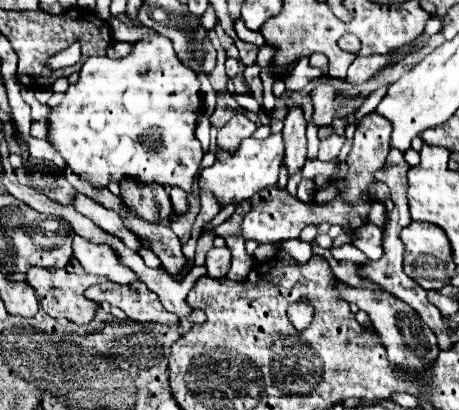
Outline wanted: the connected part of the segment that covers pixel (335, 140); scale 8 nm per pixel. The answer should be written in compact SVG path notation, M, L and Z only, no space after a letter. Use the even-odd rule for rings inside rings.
M330 135L328 139L324 139L324 141L320 143L318 159L320 159L320 161L332 161L332 159L340 153L344 141L346 141L346 137L340 137L340 135Z

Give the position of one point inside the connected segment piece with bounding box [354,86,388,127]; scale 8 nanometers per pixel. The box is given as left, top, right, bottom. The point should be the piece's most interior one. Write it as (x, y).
(369, 105)

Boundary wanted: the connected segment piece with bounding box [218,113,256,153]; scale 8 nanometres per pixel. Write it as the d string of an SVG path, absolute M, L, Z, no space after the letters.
M236 113L232 121L228 121L220 131L218 131L218 145L226 149L228 153L236 153L240 139L250 137L256 131L256 123L252 123L246 115Z

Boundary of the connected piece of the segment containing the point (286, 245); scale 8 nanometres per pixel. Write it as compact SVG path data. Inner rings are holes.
M300 239L282 240L282 243L280 243L280 251L288 251L298 263L306 263L314 255L310 243L301 241Z

